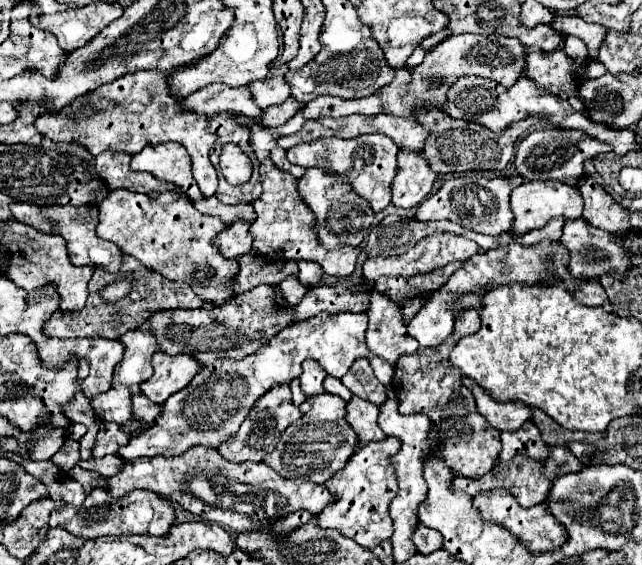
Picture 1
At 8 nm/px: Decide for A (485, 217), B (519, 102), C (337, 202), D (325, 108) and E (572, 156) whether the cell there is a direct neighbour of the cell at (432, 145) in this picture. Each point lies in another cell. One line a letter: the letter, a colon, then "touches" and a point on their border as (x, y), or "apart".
A: touches (471, 170)
B: touches (488, 128)
C: apart
D: touches (429, 110)
E: touches (519, 140)

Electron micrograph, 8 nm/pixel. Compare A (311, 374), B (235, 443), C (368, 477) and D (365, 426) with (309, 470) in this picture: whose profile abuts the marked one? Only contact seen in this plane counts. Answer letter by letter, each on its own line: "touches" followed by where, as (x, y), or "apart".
A: touches (315, 394)
B: touches (282, 432)
C: touches (344, 466)
D: touches (350, 424)

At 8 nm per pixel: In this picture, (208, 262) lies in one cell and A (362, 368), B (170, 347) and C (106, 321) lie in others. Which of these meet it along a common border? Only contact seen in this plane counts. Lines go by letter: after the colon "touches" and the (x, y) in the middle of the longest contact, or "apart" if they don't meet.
A: apart
B: touches (222, 304)
C: touches (166, 277)

